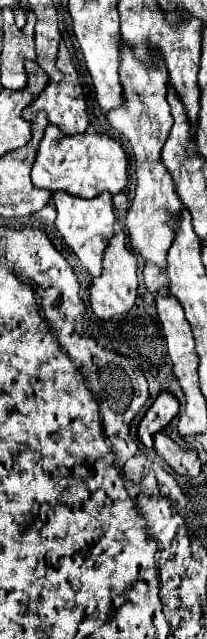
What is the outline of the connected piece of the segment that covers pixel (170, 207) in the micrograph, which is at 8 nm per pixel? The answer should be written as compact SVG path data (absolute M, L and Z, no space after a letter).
M120 41L120 85L124 103L118 109L108 111L106 119L114 129L126 135L136 157L136 195L126 211L130 243L144 261L154 261L158 267L166 265L166 253L174 241L174 215L184 209L172 187L172 177L160 159L164 139L172 129L172 115L166 103L166 81L168 71L164 71L164 67L144 67L144 63L132 55L132 47Z

